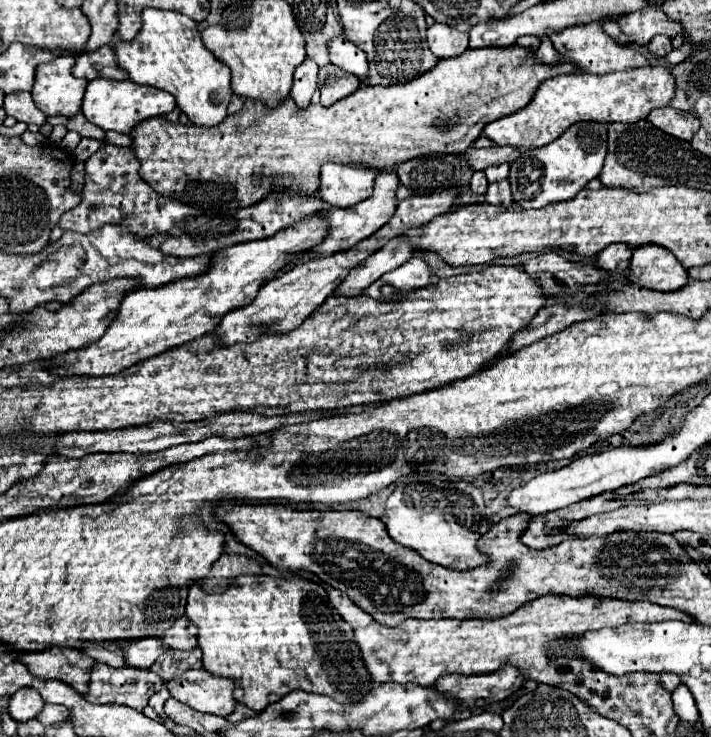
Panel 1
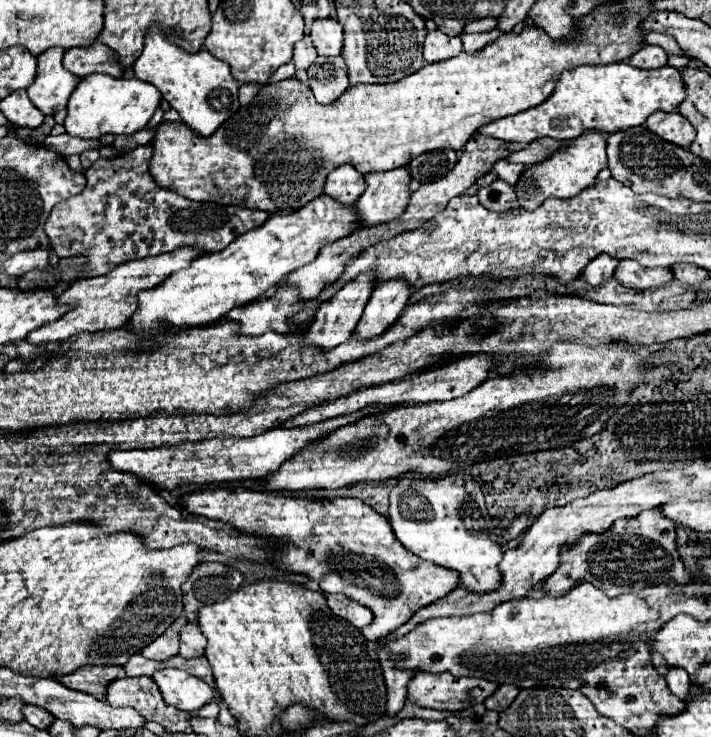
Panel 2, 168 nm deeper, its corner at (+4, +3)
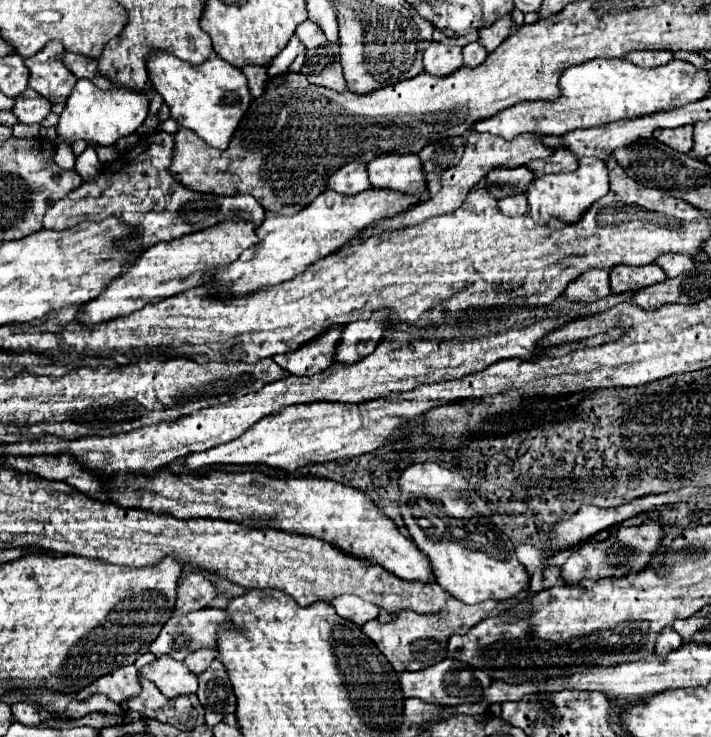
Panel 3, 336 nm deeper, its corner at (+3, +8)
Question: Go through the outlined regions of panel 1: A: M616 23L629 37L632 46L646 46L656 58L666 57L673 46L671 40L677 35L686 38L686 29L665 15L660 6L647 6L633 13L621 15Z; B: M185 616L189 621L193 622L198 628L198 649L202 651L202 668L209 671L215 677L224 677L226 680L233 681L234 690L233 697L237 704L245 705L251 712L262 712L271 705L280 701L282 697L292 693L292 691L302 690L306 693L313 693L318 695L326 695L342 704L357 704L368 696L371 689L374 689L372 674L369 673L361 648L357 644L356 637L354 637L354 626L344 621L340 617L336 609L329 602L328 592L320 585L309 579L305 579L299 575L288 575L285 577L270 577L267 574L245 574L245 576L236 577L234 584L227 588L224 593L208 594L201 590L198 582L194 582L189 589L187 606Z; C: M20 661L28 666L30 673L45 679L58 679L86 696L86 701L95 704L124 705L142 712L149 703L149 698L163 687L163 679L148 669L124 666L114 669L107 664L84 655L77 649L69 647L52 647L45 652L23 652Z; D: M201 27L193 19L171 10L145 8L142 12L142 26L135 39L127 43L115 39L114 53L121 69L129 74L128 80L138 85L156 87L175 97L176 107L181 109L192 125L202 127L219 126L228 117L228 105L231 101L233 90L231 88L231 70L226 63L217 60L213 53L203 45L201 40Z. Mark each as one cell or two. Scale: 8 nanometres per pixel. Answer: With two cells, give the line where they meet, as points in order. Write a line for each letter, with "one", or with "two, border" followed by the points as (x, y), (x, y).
A: two, border (671, 39), (664, 34), (658, 34), (646, 46)
B: one
C: two, border (98, 663), (91, 669), (88, 689), (84, 694)
D: one

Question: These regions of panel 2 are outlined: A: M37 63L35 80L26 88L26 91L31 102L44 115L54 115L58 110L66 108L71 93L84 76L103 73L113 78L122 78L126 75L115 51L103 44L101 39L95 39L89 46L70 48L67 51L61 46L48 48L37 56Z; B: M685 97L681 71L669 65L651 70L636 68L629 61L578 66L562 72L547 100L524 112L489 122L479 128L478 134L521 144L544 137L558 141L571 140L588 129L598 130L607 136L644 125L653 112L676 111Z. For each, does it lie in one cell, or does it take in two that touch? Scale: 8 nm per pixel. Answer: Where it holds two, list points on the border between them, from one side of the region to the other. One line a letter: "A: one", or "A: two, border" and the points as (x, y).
A: two, border (66, 51), (61, 58), (62, 65), (80, 78)
B: one

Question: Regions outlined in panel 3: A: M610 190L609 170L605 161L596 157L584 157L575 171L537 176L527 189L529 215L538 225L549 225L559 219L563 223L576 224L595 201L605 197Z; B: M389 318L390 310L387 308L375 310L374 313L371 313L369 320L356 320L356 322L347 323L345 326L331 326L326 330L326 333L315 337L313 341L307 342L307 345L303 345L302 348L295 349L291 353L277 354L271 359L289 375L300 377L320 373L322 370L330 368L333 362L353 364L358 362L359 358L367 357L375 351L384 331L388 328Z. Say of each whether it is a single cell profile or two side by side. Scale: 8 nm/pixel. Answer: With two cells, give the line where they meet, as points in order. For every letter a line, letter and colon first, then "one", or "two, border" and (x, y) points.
A: one
B: two, border (343, 326), (340, 338), (336, 343), (333, 356), (334, 361)

